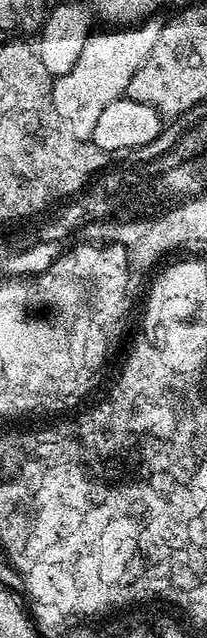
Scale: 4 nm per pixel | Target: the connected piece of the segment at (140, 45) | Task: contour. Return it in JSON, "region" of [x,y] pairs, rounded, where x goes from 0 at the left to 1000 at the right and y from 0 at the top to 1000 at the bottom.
{"region":[[[763,28],[691,31],[662,41],[589,41],[570,50],[493,50],[440,55],[420,63],[367,103],[304,119],[275,121],[251,135],[251,160],[271,166],[271,179],[348,204],[348,210],[430,216],[444,204],[464,204],[464,191],[483,187],[541,160],[594,155],[618,129],[638,129],[638,116],[696,103],[696,91],[734,85],[734,72],[754,72],[754,60],[773,60],[787,33]]]}

